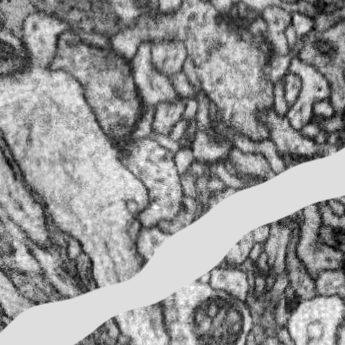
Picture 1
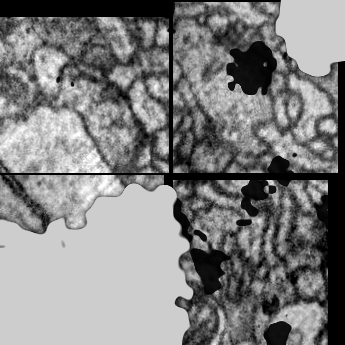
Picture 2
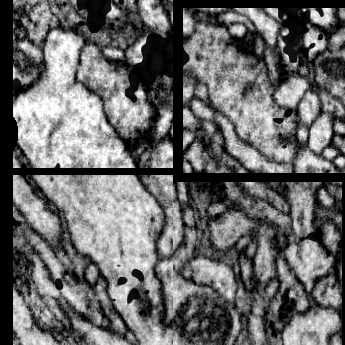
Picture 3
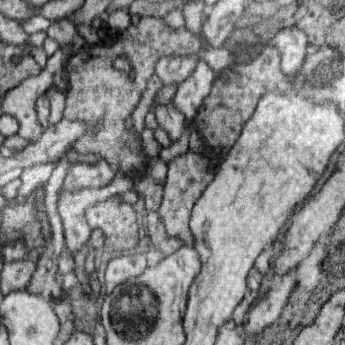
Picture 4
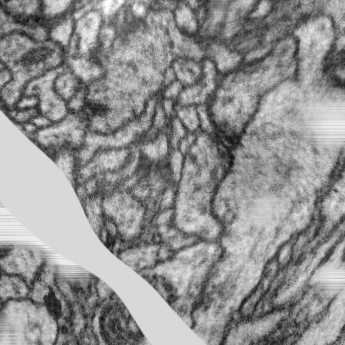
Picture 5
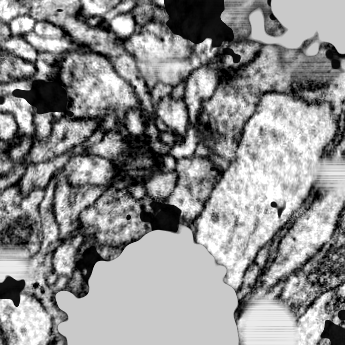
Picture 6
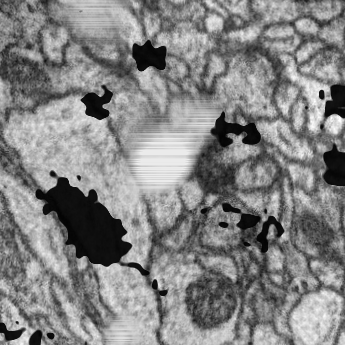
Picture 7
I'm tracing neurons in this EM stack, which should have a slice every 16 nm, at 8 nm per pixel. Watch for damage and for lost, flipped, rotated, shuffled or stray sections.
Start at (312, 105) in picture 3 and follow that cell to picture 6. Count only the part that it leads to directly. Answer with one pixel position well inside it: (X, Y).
(43, 119)

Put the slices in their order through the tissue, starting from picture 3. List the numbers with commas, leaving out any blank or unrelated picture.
3, 5, 1, 2, 4, 7, 6

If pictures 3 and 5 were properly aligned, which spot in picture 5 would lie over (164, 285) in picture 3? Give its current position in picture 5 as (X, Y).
(208, 269)

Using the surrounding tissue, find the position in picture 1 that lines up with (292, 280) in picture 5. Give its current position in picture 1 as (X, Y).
(57, 271)

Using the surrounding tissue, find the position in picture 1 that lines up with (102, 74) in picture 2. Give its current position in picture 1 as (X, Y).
(105, 39)

